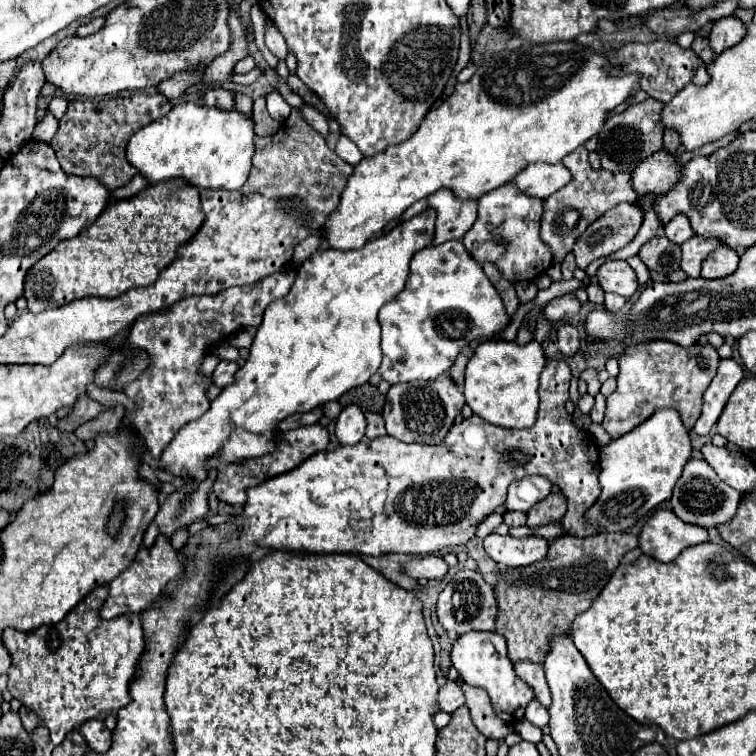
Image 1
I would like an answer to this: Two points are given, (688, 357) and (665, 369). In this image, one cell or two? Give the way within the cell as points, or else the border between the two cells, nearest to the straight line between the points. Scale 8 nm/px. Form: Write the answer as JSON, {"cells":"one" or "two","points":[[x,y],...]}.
{"cells":"one","points":[[676,361]]}

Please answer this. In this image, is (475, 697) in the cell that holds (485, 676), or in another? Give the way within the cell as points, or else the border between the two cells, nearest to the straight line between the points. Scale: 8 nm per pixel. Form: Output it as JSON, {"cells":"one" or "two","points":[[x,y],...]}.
{"cells":"two","points":[[464,682],[467,682],[470,686],[484,688],[488,696],[490,696],[496,716],[512,726]]}

